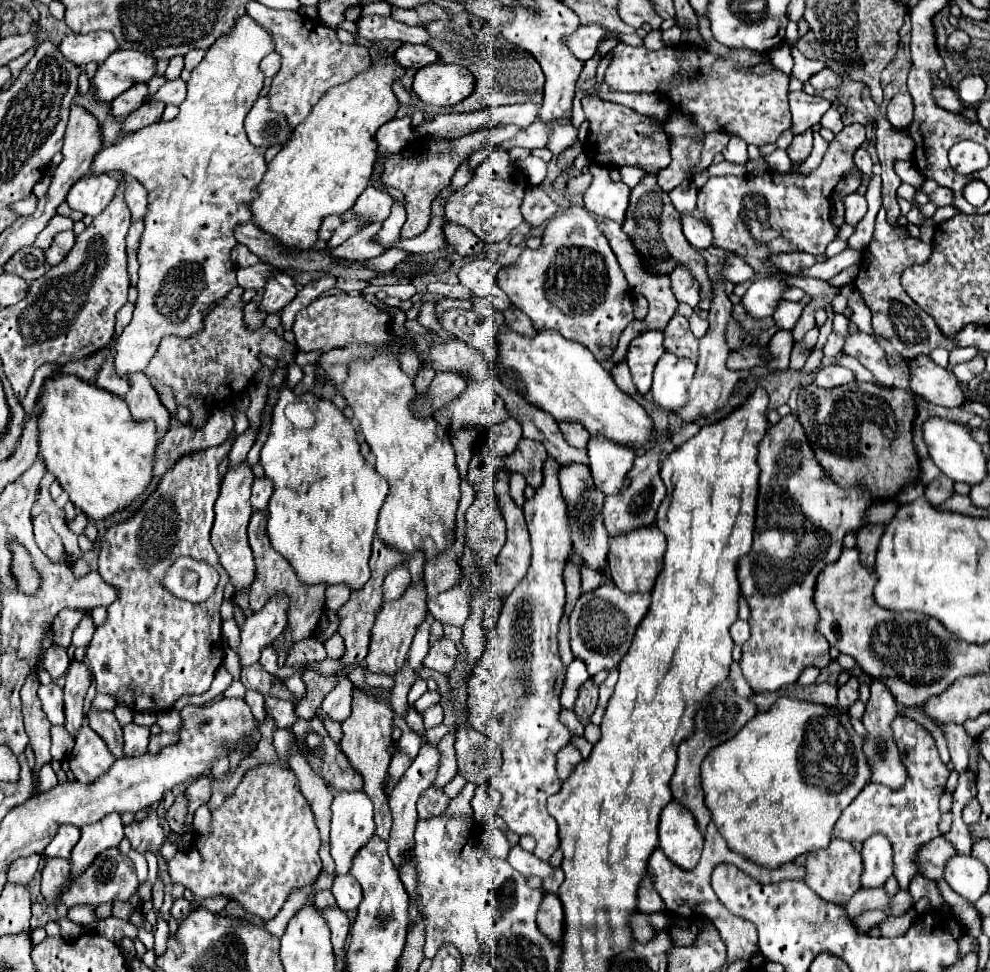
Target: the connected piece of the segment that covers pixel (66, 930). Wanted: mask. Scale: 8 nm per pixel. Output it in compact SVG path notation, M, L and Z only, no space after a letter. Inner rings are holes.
M60 918L60 920L56 920L56 922L58 922L58 926L60 926L60 936L62 936L64 940L76 940L76 938L82 934L82 928L80 928L78 924L70 922L68 918Z

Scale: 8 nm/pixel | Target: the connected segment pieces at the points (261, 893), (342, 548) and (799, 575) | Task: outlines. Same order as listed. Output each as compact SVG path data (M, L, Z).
M258 766L244 776L230 798L226 798L216 810L212 810L208 834L196 836L188 850L178 850L172 860L168 860L168 876L172 878L172 882L188 888L194 898L204 900L220 894L268 922L280 912L292 890L310 886L318 878L322 868L318 848L320 836L314 814L308 800L298 788L294 772L282 770L278 766Z
M285 388L280 392L276 402L270 436L260 452L260 462L264 466L264 472L274 482L274 494L268 504L268 524L266 524L272 548L290 562L298 580L308 586L344 584L350 590L360 590L370 578L368 558L372 550L372 538L376 532L376 518L388 494L388 482L374 468L366 466L358 448L356 428L342 416L338 408L334 408L334 404L328 404L326 400L316 400L316 396L312 394L304 394L298 398L292 389Z
M784 416L780 418L780 422L776 426L770 426L764 434L764 438L760 440L758 444L758 460L756 460L758 468L760 468L760 482L758 482L758 506L756 506L756 530L754 530L754 544L752 544L752 550L742 556L736 564L736 572L738 572L738 582L740 582L740 594L748 600L748 606L750 606L750 630L752 630L752 636L750 640L746 640L742 644L742 658L740 658L740 668L742 668L742 674L744 678L748 680L748 684L754 688L754 692L768 692L768 690L780 690L782 686L790 686L798 680L800 672L806 668L806 666L818 666L818 668L824 668L830 664L830 654L828 654L828 640L818 632L818 620L820 620L820 614L814 606L814 586L816 586L816 580L820 576L820 572L828 566L828 564L834 564L838 558L840 558L840 552L842 552L842 540L848 532L852 530L858 530L860 524L862 524L862 516L864 516L864 510L872 504L868 492L860 492L858 488L840 488L838 484L832 484L832 480L828 480L826 476L822 476L824 472L820 472L820 466L816 466L816 460L812 456L812 448L808 446L808 438L804 436L804 430L800 428L800 422L796 420L796 416Z

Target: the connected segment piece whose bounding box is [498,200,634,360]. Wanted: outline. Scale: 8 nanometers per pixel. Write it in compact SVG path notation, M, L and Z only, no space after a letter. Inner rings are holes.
M570 200L568 208L562 214L554 216L548 222L542 234L542 246L538 250L524 250L514 262L514 266L510 266L508 270L500 268L498 284L508 294L510 302L530 316L538 332L556 330L566 340L584 344L596 360L608 360L612 356L622 330L634 320L628 280L608 240L604 240L604 234L600 232L596 220L586 212L586 208L580 202L574 200Z

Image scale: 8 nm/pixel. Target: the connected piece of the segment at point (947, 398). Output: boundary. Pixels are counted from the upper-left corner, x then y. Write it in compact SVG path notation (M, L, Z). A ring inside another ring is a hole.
M928 356L904 360L902 366L910 370L910 390L930 404L956 408L962 406L966 396L952 372L934 364ZM912 364L912 368L908 368Z

